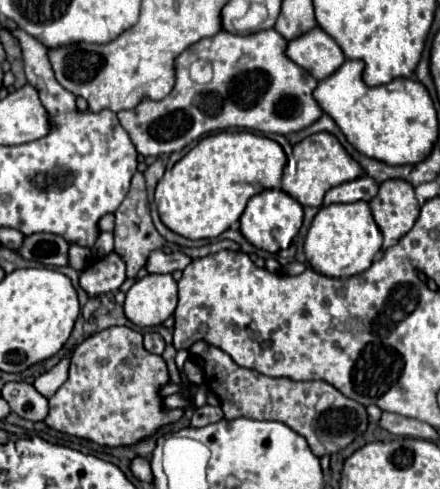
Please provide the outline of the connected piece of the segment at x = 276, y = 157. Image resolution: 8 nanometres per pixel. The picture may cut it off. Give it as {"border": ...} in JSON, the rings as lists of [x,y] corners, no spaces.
{"border":[[[218,132],[204,136],[172,170],[168,170],[156,186],[156,206],[160,220],[176,234],[202,240],[218,238],[236,224],[246,202],[270,188],[280,188],[286,154],[282,146],[266,136],[252,132]]]}

